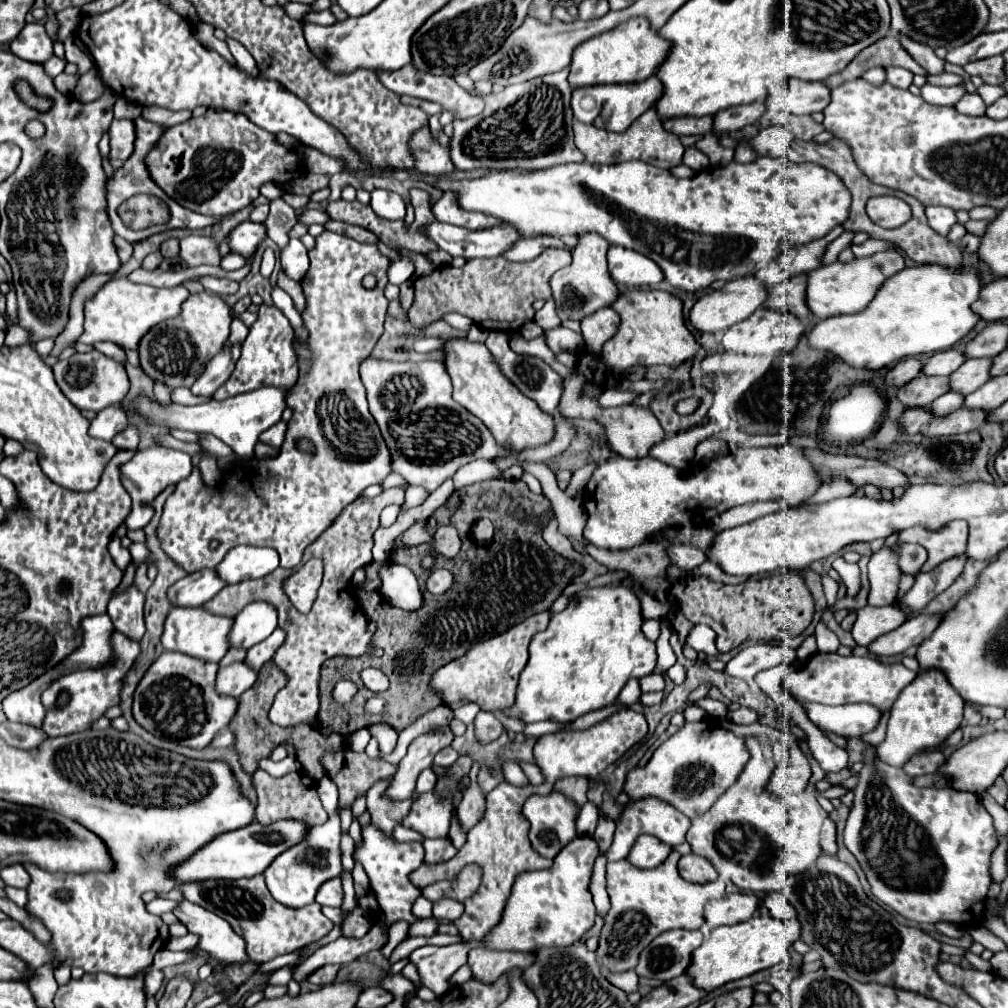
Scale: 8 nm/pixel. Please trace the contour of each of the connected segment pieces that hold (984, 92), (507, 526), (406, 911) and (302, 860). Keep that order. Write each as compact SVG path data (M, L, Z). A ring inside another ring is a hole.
M984 83L984 85L980 85L980 87L976 87L976 93L984 99L984 103L986 103L986 105L992 105L996 99L1000 99L1000 97L1004 95L1004 93L1002 93L1002 89L1000 89L998 85L994 87L994 85L986 85L986 83Z
M494 479L456 489L448 497L448 501L438 507L428 519L430 533L432 529L436 531L440 525L454 525L462 539L460 553L452 561L448 561L448 567L454 575L454 585L444 595L432 595L426 589L426 571L420 565L422 561L412 561L412 547L398 547L392 553L392 561L410 567L418 577L420 591L424 595L422 607L408 613L390 605L384 605L384 609L380 605L378 609L370 609L370 605L364 605L364 615L368 615L368 621L376 623L372 647L384 649L384 655L376 659L376 667L390 679L390 687L378 693L388 703L386 715L364 715L364 701L372 697L372 691L368 691L360 683L360 671L366 667L374 667L374 657L332 657L324 663L320 671L320 711L314 729L322 735L352 735L356 729L368 727L372 723L388 723L400 733L418 717L440 705L440 697L428 687L428 681L436 669L466 655L466 651L476 643L492 639L508 631L516 623L522 623L524 619L550 609L562 589L576 575L576 565L556 555L542 541L538 525L520 523L520 517L524 513L540 515L548 509L550 501L544 495L532 493L524 481ZM490 513L496 513L494 537L490 543L478 543L472 535L474 523L482 517L488 517ZM340 679L350 679L360 687L358 695L350 701L350 705L336 705L332 701L332 687Z
M368 825L362 829L362 845L354 851L354 859L362 863L364 871L370 877L370 885L376 891L382 915L380 921L382 925L390 925L398 919L406 919L408 923L414 923L416 917L410 913L412 903L420 895L420 889L414 887L408 879L408 873L418 869L424 863L425 851L422 849L420 842L409 843L390 843L388 837L384 837L374 825Z
M324 775L318 781L318 795L324 809L330 815L330 819L324 825L316 825L308 829L308 835L304 837L304 843L296 843L296 847L290 847L284 851L284 855L278 855L268 869L264 871L266 885L272 893L272 897L286 905L286 907L304 907L310 905L316 897L316 891L320 885L332 877L338 877L342 873L342 857L340 857L340 817L336 815L336 803L338 803L338 787L336 783Z

